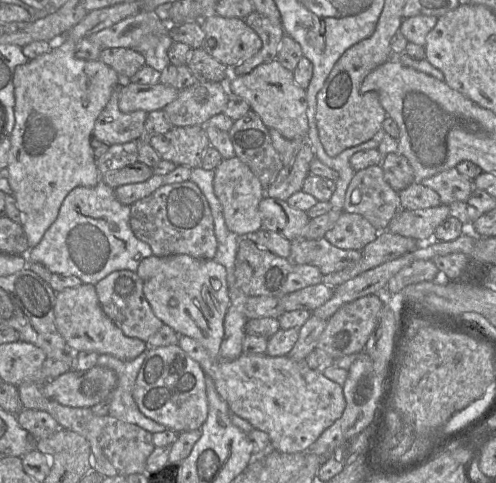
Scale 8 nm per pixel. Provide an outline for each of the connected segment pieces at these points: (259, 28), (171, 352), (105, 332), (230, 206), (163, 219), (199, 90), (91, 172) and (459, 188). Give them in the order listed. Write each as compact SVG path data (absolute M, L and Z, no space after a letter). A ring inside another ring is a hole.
M254 10L246 19L245 23L254 30L262 41L261 50L235 67L233 73L246 75L260 64L277 60L278 48L281 39L285 35L281 23L274 23L268 17Z
M178 345L149 351L138 372L133 398L147 418L176 433L198 430L208 417L205 373Z
M82 284L66 288L56 294L55 325L67 346L75 353L81 351L109 354L123 361L135 359L146 349L146 342L130 338L103 312L95 285Z
M236 156L223 159L214 171L214 193L221 203L227 228L239 237L252 237L262 228L259 203L266 191L250 168Z
M187 180L164 184L147 197L130 206L130 228L148 244L154 256L186 254L197 259L214 259L217 239L209 203L200 188Z
M197 81L180 90L178 97L165 106L163 111L172 127L205 126L211 117L224 113L228 100L226 88L219 82Z
M61 38L50 52L17 66L13 74L15 125L7 178L23 214L22 227L30 248L38 245L56 220L63 200L72 189L94 187L102 177L90 140L96 119L122 78L100 60L77 58L75 42Z
M456 168L440 172L426 178L422 184L433 189L440 197L442 204L460 201L467 202L473 191L473 182L461 175Z

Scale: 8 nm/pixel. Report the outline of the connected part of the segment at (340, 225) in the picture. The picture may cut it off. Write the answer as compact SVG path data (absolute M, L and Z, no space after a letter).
M342 211L333 227L325 233L325 238L338 248L361 251L377 238L378 233L362 215Z

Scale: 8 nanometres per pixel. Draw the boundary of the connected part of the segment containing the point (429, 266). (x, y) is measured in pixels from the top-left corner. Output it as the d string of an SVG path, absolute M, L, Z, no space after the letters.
M415 260L388 281L384 293L394 298L407 286L438 280L440 280L440 271L432 260Z

